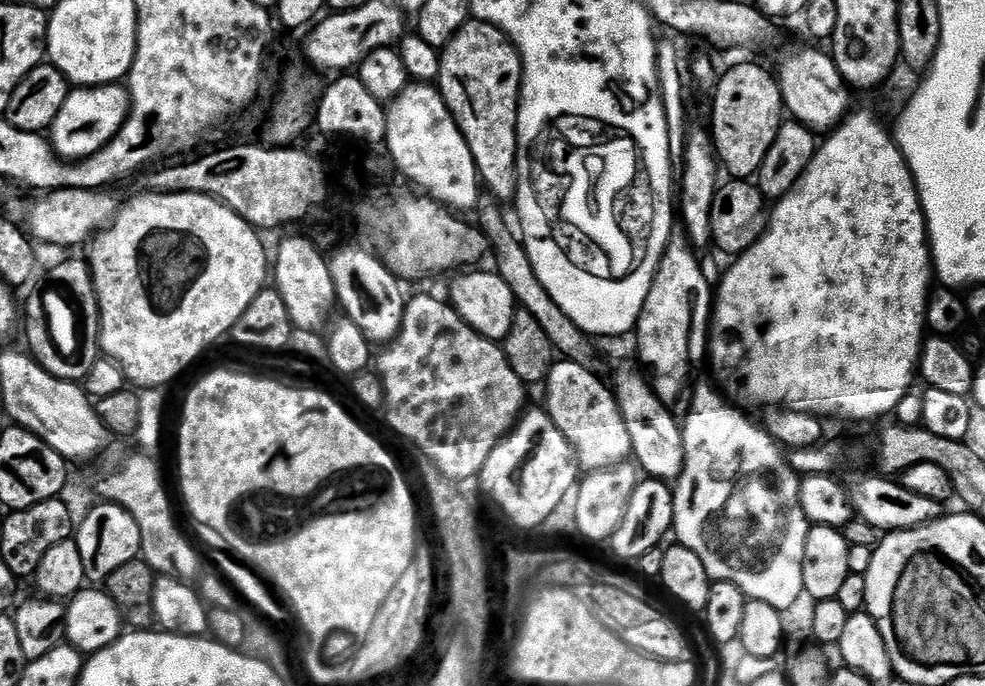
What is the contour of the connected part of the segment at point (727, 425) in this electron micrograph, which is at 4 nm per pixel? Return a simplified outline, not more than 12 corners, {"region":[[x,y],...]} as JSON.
{"region":[[709,382],[673,533],[787,612],[812,527],[781,447]]}

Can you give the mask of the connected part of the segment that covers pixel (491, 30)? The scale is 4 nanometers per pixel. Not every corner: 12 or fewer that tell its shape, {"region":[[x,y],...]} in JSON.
{"region":[[469,18],[440,52],[438,91],[483,187],[516,193],[524,67]]}

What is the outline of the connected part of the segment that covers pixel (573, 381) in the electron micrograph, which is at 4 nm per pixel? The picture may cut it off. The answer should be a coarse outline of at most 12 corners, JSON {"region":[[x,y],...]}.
{"region":[[561,359],[546,411],[589,473],[633,455],[613,389]]}

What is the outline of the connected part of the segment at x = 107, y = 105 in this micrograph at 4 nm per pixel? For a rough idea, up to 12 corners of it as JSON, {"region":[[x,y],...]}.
{"region":[[80,86],[50,129],[64,158],[102,150],[130,111],[127,87]]}

